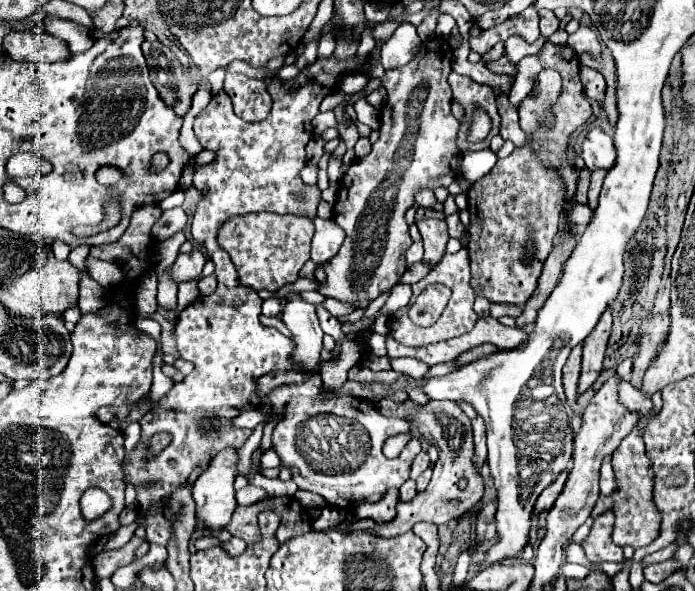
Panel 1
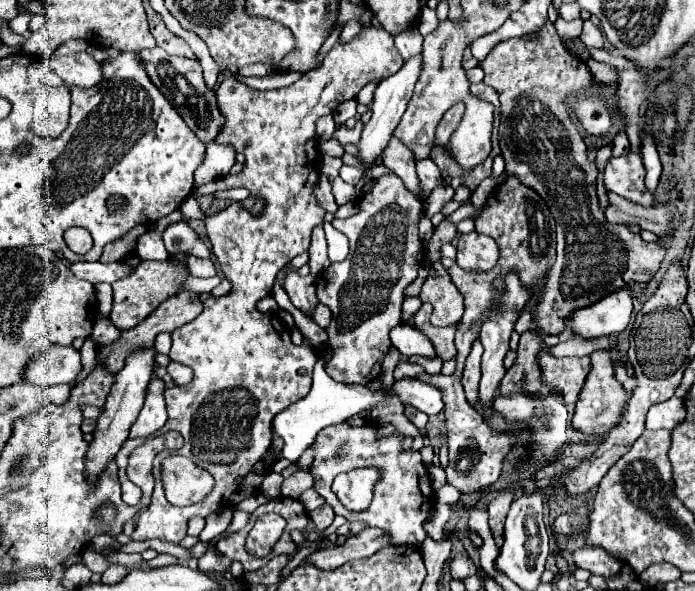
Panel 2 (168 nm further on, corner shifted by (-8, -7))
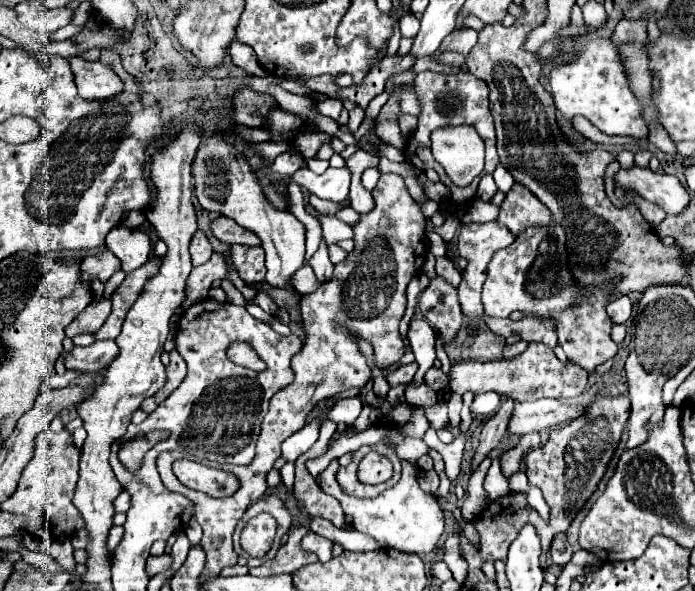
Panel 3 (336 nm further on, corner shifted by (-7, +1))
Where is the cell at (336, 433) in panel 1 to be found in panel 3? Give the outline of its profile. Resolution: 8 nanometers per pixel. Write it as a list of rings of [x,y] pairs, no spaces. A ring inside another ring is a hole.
[[[331,460],[331,464],[323,470],[323,476],[317,476],[317,484],[321,486],[325,494],[331,494],[341,502],[343,512],[351,518],[351,524],[355,530],[373,536],[383,548],[395,548],[395,550],[413,552],[413,554],[427,554],[437,546],[437,540],[443,534],[443,528],[445,528],[443,510],[437,498],[421,490],[417,480],[419,468],[407,460],[403,460],[401,464],[403,464],[401,480],[393,488],[381,492],[377,498],[371,498],[371,500],[351,498],[339,490],[339,484],[335,480],[339,460]]]

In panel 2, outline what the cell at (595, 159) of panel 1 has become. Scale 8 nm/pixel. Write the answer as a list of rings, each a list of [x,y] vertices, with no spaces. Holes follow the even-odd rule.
[[[630,152],[620,158],[612,158],[604,170],[604,184],[610,192],[628,198],[644,208],[658,206],[660,202],[644,184],[644,164],[638,154]]]

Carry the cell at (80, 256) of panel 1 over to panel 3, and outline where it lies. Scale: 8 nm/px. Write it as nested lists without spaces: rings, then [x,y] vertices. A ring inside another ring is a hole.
[[[101,298],[101,300],[97,300],[97,302],[91,302],[91,304],[73,320],[73,324],[67,326],[67,336],[73,338],[73,336],[83,334],[83,332],[91,332],[91,334],[97,332],[97,330],[103,326],[103,322],[107,320],[109,312],[111,312],[111,302],[109,302],[107,298]]]

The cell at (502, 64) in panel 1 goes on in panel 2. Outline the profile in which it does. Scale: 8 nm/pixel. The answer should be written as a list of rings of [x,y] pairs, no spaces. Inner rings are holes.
[[[550,20],[540,32],[496,44],[478,66],[484,70],[484,84],[492,86],[500,96],[498,142],[506,162],[506,174],[520,178],[522,184],[536,190],[556,220],[558,256],[550,268],[546,292],[536,304],[534,328],[540,334],[560,334],[564,332],[564,320],[576,308],[594,304],[600,296],[608,296],[608,292],[628,288],[630,282],[650,282],[660,270],[664,248],[644,242],[624,224],[606,220],[596,194],[598,168],[588,158],[586,144],[566,106],[570,94],[592,84],[592,74],[564,46]]]

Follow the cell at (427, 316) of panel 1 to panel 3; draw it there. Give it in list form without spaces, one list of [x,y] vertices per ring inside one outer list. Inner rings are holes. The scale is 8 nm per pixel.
[[[441,276],[429,280],[429,286],[421,292],[419,310],[427,318],[427,322],[439,330],[447,340],[451,340],[461,328],[463,314],[457,296],[457,288],[451,286]]]

